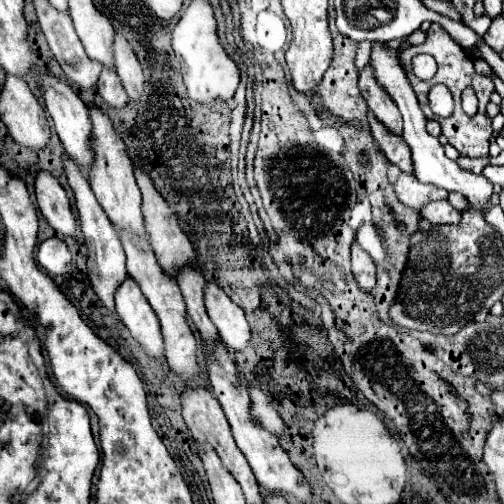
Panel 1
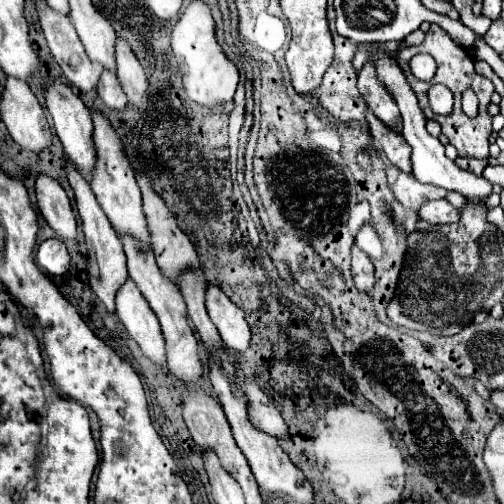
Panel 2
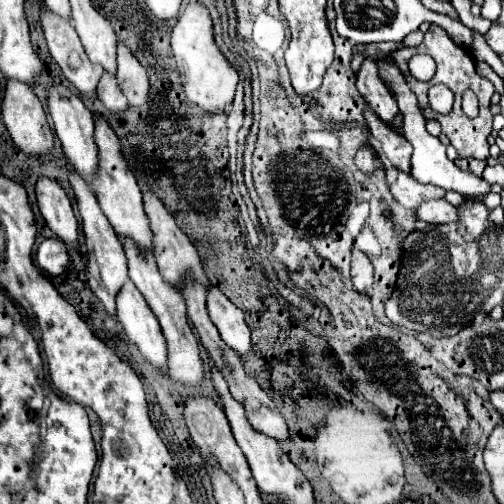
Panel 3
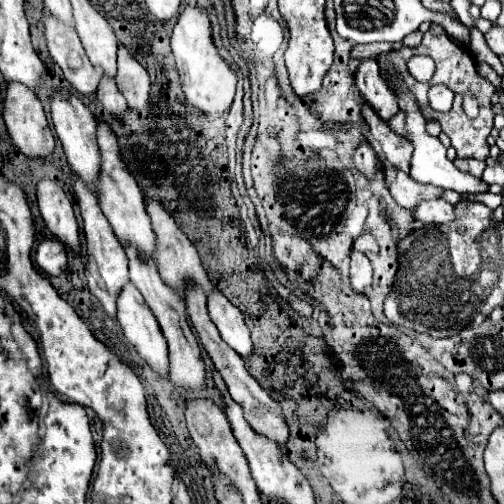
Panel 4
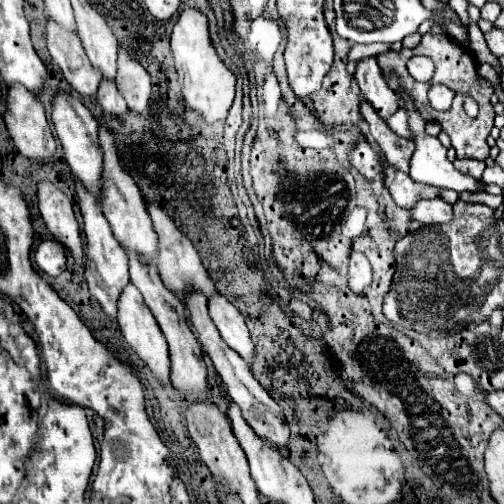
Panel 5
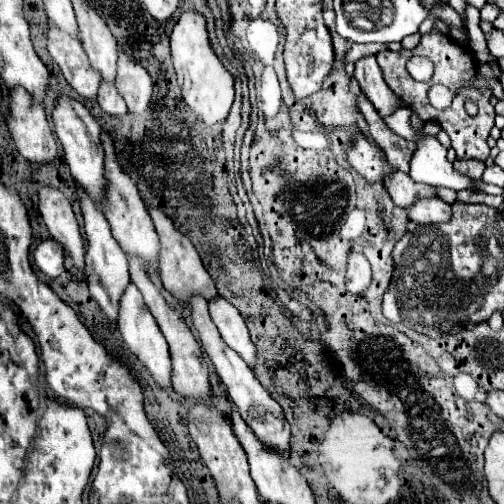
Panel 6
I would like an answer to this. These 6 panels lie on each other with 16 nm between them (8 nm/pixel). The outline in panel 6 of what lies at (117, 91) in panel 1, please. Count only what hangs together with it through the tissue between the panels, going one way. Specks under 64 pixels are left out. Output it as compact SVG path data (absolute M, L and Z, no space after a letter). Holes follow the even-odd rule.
M104 82L100 84L98 106L102 108L102 112L106 112L110 116L124 116L126 114L126 104L112 84L104 84Z

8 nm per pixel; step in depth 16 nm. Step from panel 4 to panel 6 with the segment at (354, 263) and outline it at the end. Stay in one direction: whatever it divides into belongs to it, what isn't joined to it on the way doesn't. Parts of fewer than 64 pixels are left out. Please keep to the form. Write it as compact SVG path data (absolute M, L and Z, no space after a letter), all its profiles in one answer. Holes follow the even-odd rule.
M350 254L346 270L346 290L354 296L362 294L370 284L370 264L362 254Z

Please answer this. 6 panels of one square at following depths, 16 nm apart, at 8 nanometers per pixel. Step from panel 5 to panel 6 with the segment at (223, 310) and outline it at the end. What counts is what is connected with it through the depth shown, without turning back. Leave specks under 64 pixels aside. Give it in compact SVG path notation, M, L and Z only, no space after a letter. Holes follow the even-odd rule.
M218 298L210 304L210 316L212 316L214 324L218 326L222 340L232 350L236 350L250 368L256 368L258 352L256 352L256 346L250 340L246 322L240 316L240 312L230 302L226 302L224 298Z

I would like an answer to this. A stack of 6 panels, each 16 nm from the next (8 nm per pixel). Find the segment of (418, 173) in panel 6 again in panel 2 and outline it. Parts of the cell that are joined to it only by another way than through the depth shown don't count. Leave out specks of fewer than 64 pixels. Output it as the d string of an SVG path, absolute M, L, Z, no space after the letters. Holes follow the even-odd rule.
M378 50L372 56L372 62L376 64L376 72L380 76L380 82L388 88L388 92L392 92L400 114L404 118L404 128L402 134L406 136L406 140L412 144L412 176L416 180L420 180L422 184L434 184L434 186L442 186L444 190L454 190L460 192L462 196L466 196L470 202L476 204L484 204L484 198L492 192L492 184L488 184L482 176L472 176L472 172L464 172L460 170L444 152L444 145L441 144L437 137L430 136L426 132L426 118L418 106L418 100L412 92L412 88L408 88L406 76L400 72L400 68L396 68L396 60L392 60L392 52L382 52Z

